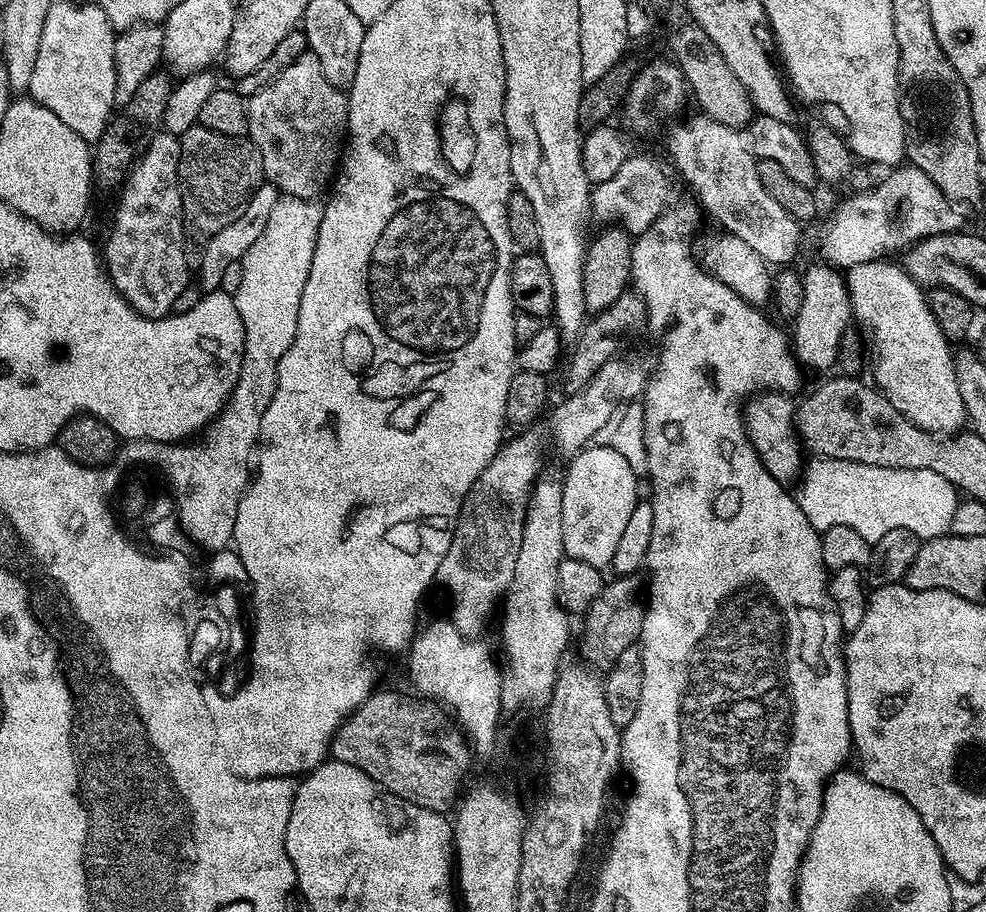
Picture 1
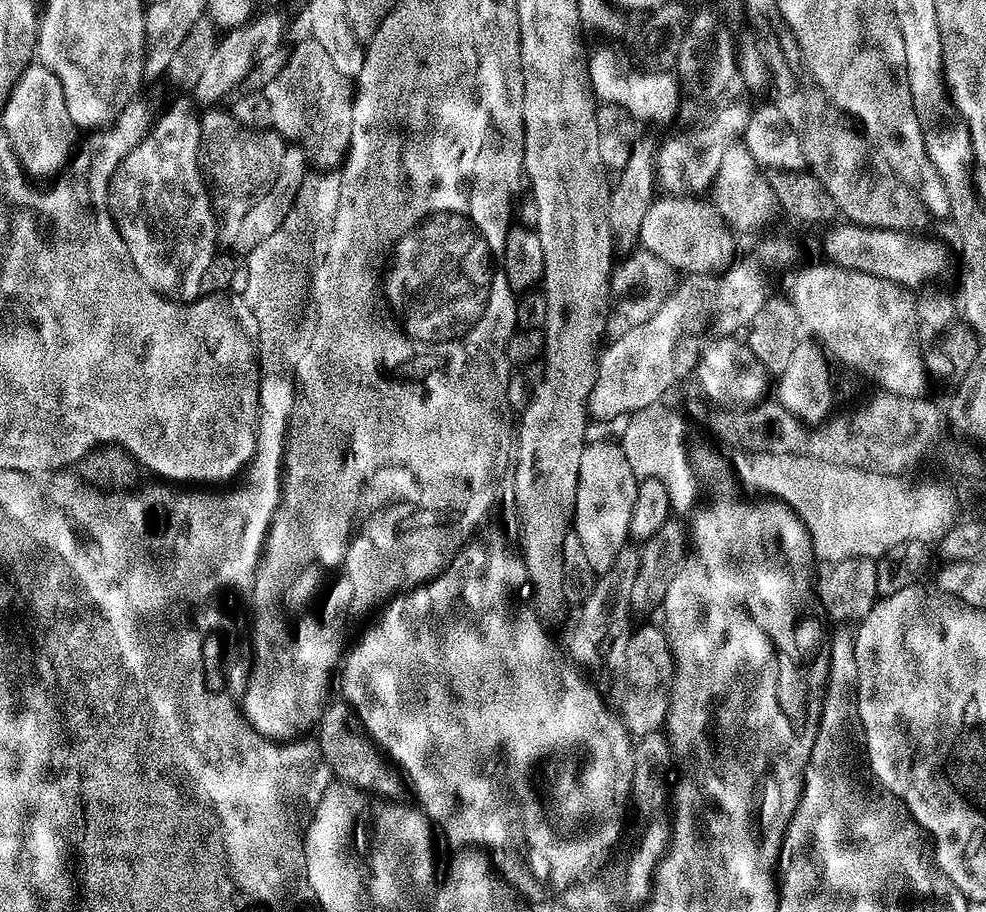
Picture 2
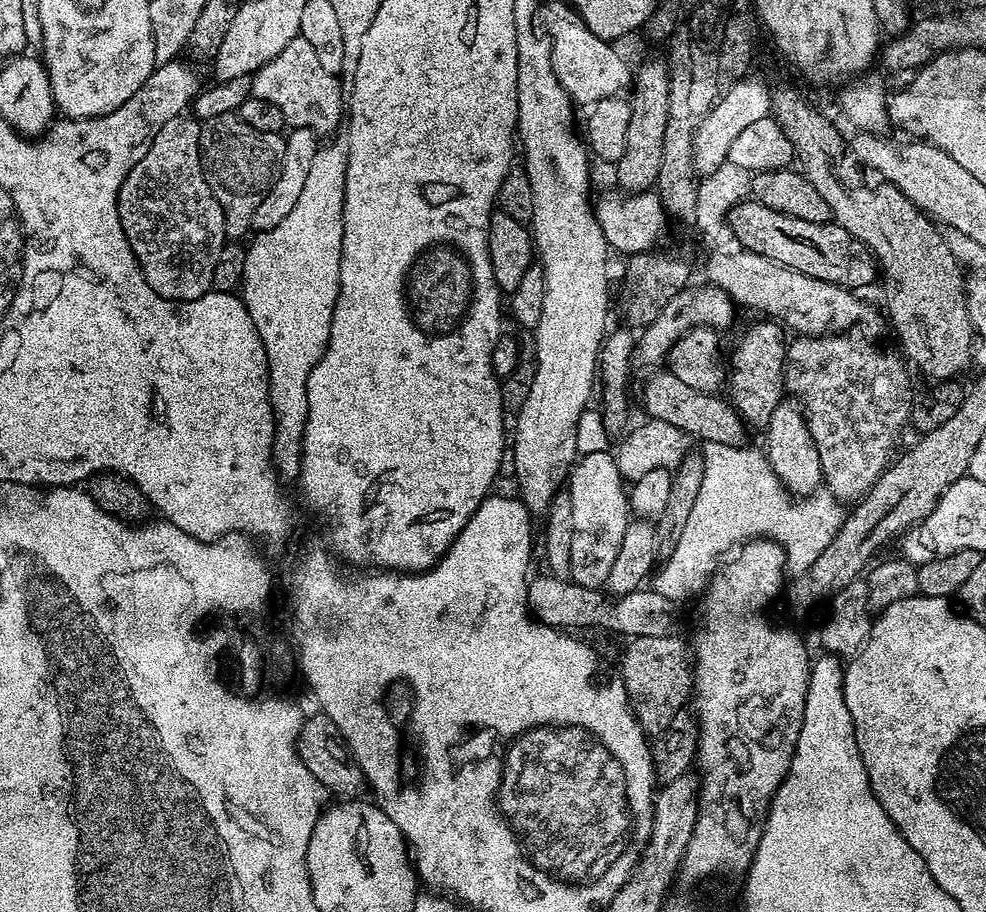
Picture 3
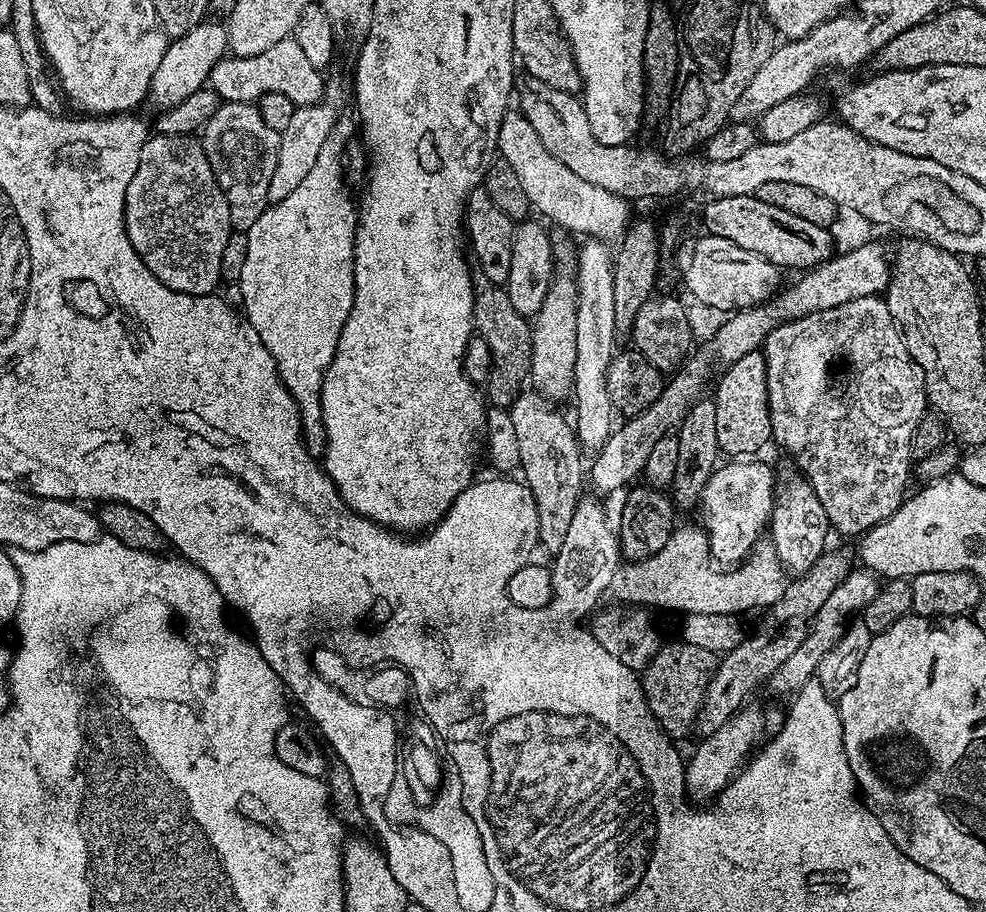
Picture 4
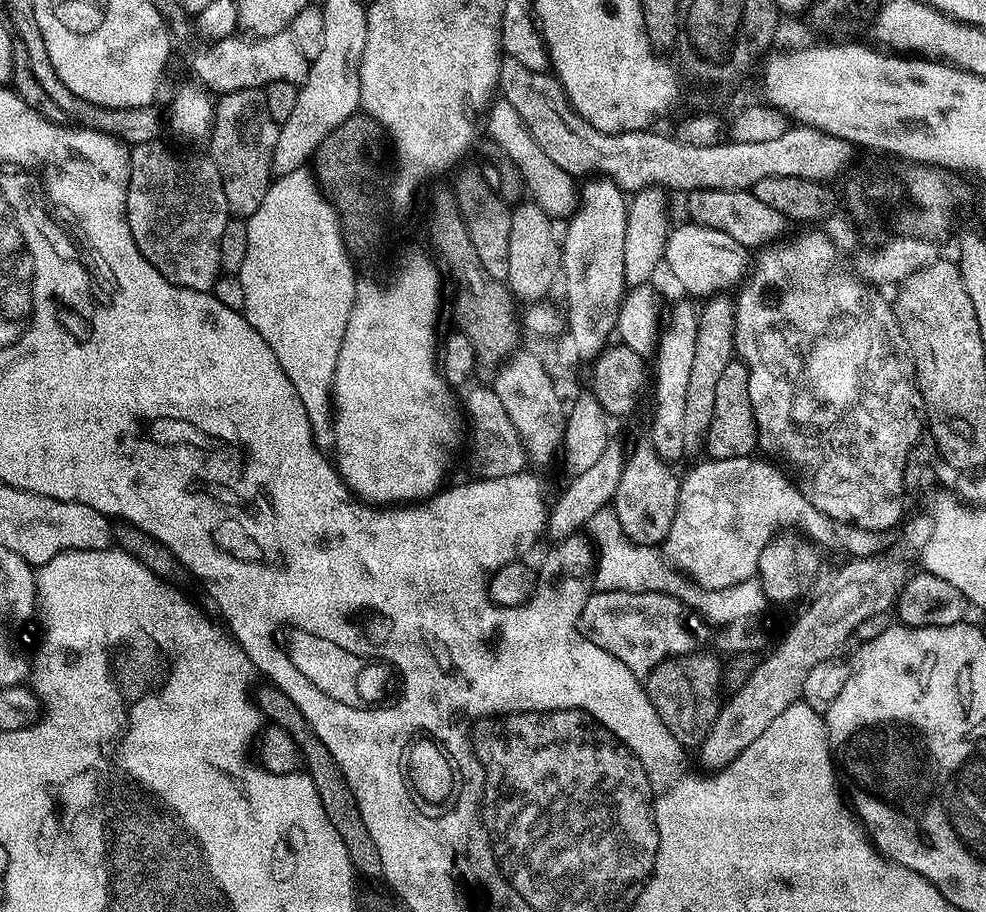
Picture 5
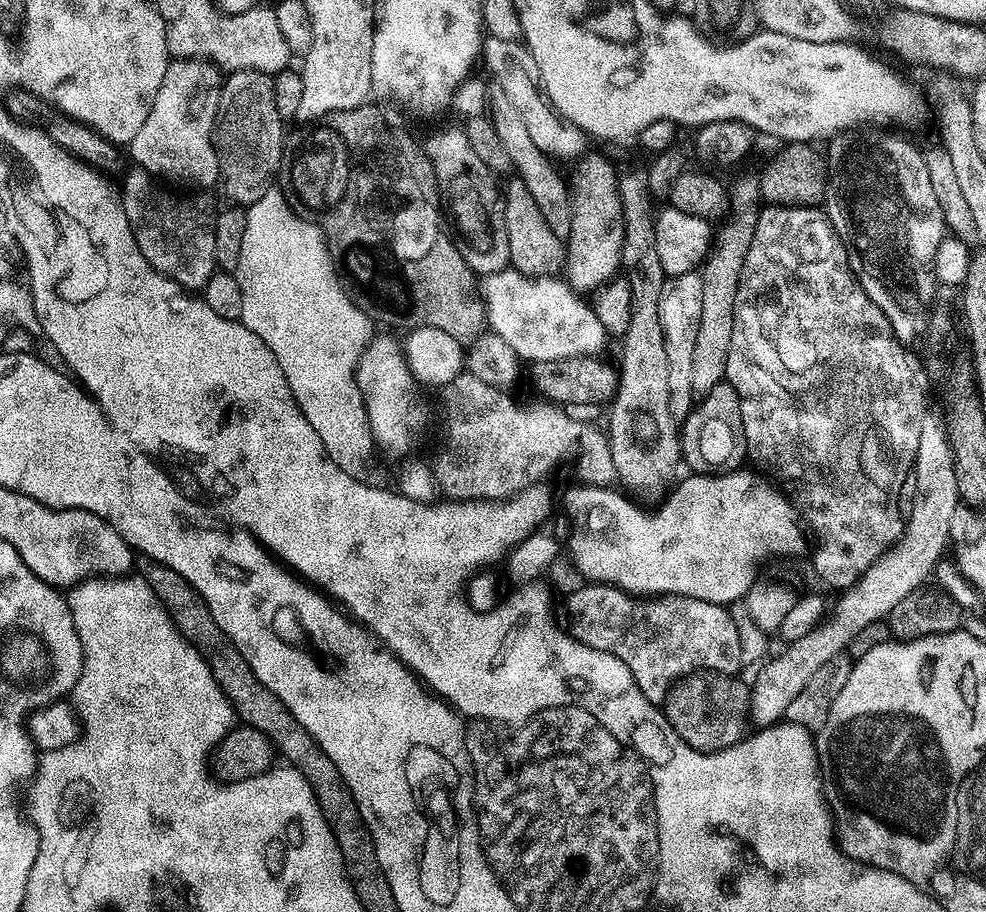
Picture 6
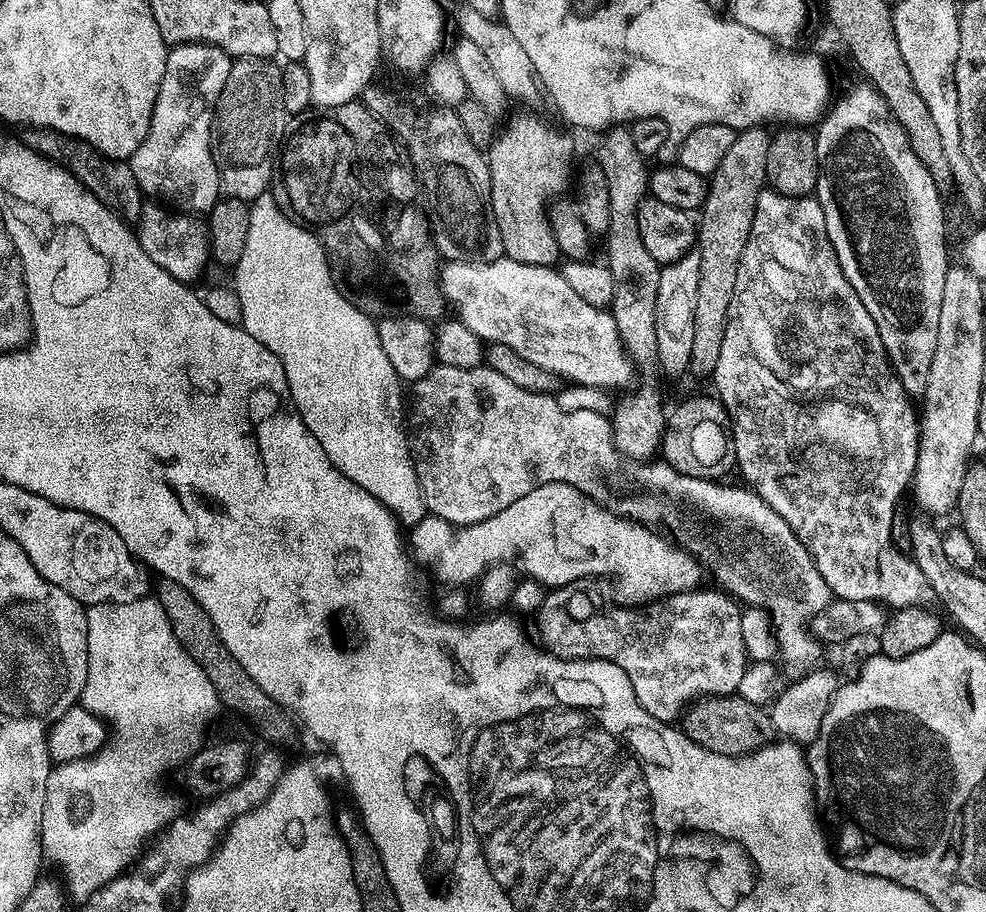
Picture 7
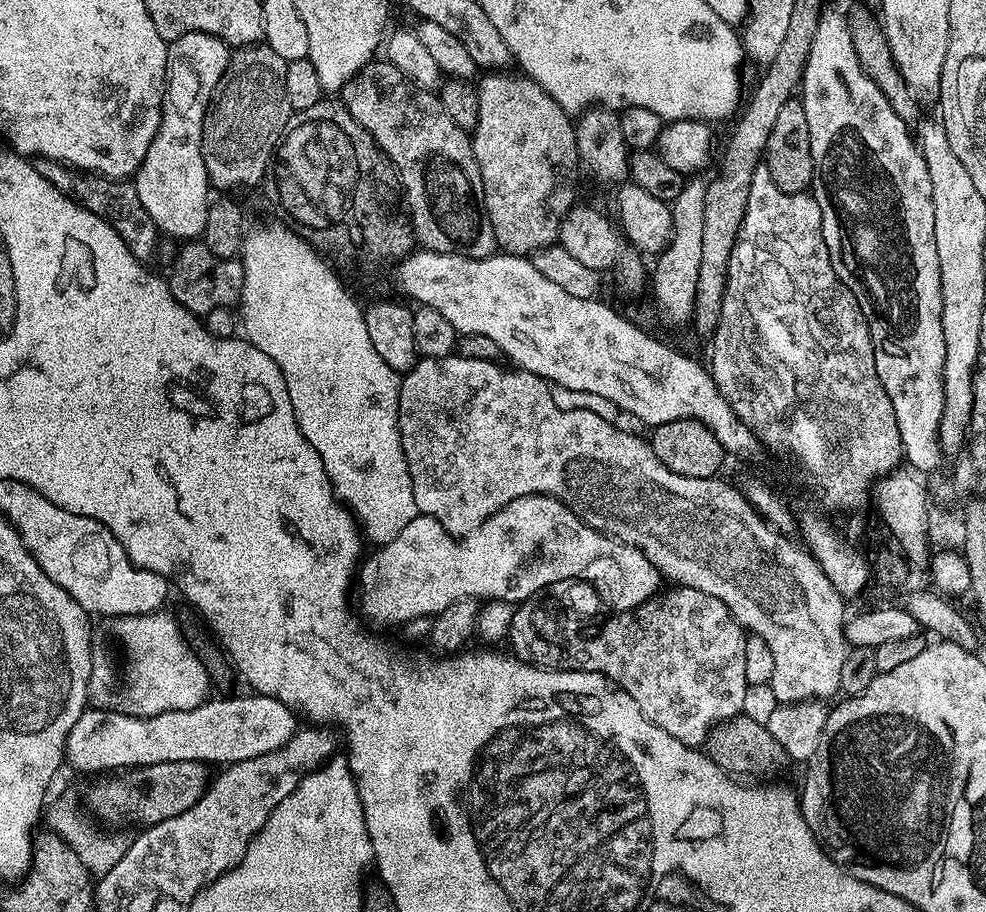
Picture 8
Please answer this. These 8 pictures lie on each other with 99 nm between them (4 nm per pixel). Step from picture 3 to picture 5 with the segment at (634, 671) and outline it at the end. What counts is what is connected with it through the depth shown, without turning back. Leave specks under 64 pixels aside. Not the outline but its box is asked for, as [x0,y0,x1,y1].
[646,650,722,749]

